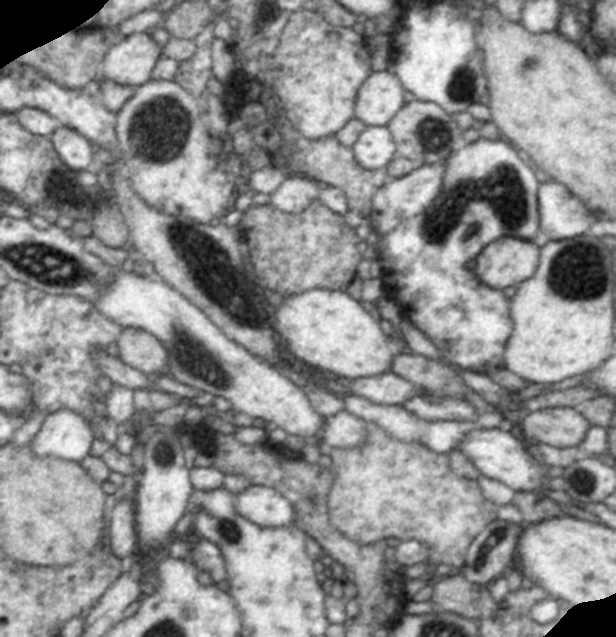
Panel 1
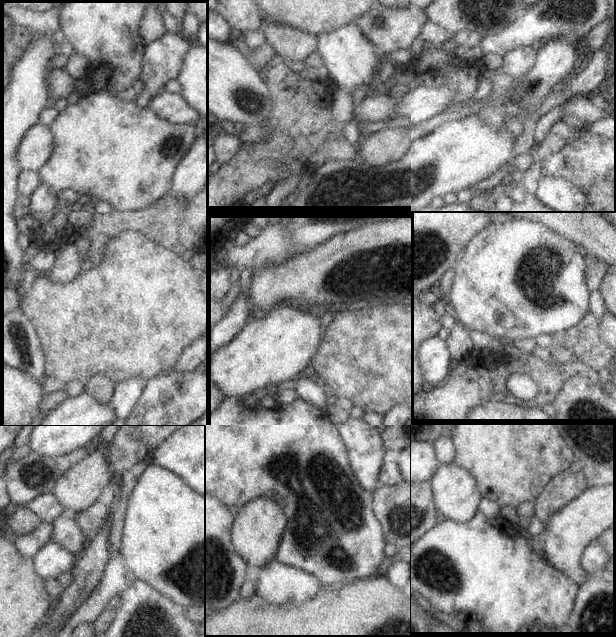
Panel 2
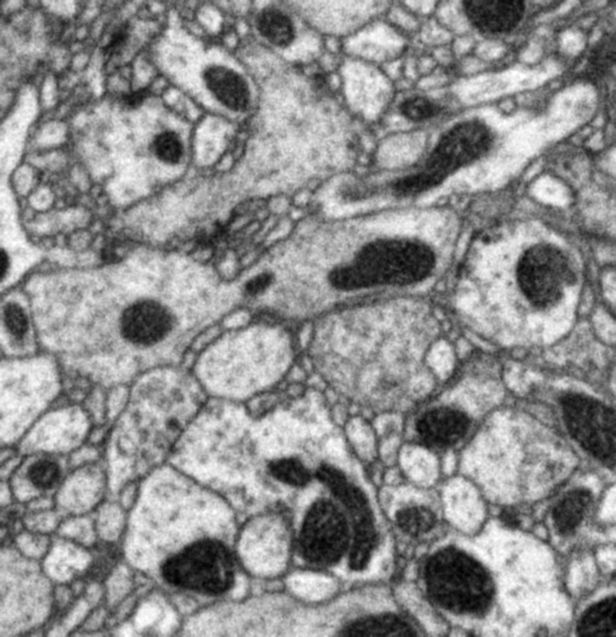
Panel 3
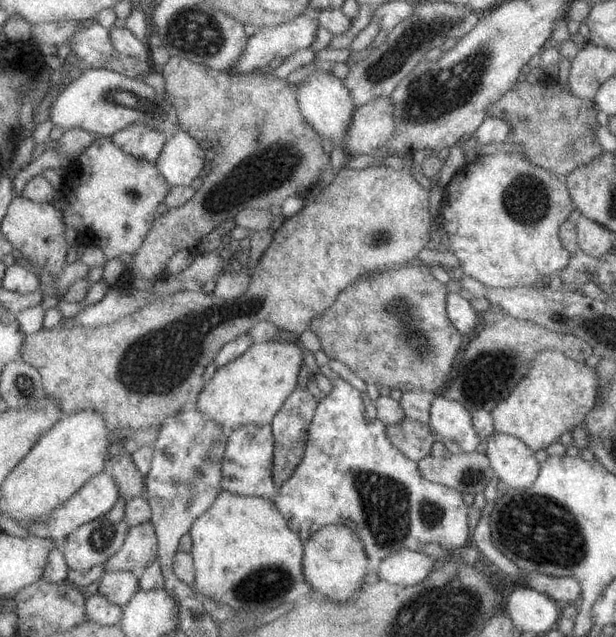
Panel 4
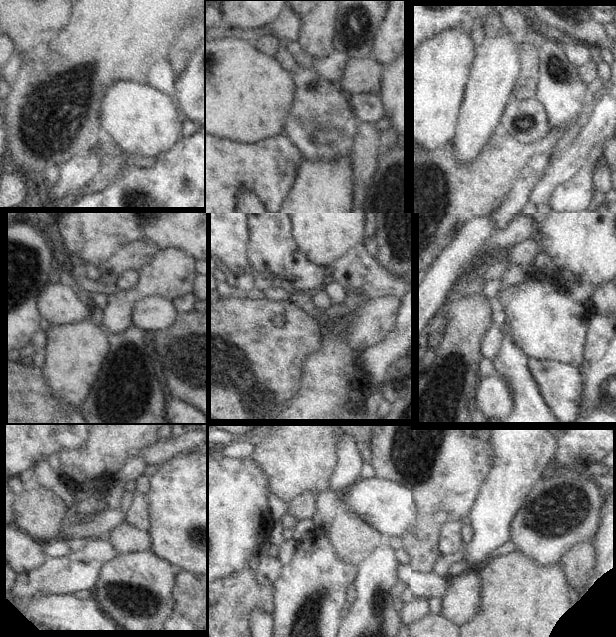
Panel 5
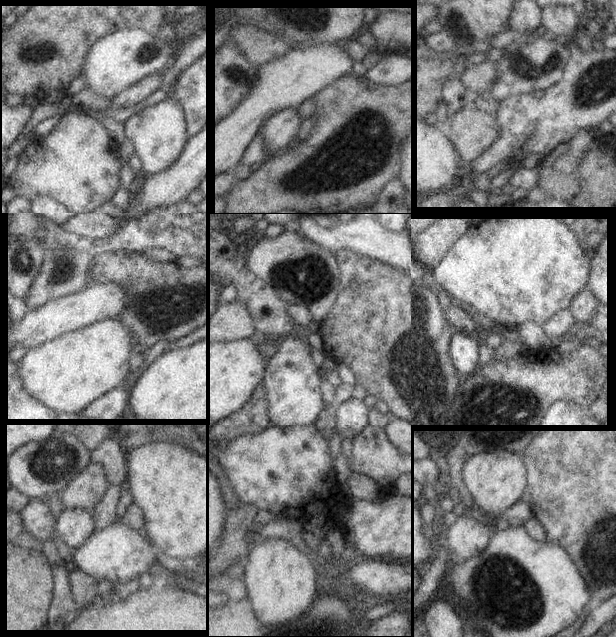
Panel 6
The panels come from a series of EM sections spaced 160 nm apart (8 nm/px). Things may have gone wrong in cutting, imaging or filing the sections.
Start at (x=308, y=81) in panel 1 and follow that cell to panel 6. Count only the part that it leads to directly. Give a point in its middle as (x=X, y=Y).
(x=496, y=479)

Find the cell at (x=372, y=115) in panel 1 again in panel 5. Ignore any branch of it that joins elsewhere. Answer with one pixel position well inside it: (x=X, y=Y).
(x=57, y=303)

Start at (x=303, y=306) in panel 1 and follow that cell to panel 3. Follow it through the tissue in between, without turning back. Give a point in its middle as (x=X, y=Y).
(x=241, y=363)

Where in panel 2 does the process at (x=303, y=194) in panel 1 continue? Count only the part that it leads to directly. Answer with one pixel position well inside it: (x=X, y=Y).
(x=434, y=356)

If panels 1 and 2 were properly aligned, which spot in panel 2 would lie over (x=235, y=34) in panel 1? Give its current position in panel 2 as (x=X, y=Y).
(x=592, y=397)

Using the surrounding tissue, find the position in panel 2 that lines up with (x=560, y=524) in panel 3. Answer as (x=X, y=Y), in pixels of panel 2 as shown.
(x=556, y=518)

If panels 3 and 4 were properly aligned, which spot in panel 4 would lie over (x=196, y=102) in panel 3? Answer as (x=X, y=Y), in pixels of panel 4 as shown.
(x=141, y=141)

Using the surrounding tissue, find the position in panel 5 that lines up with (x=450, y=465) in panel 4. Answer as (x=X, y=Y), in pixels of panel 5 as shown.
(x=116, y=272)

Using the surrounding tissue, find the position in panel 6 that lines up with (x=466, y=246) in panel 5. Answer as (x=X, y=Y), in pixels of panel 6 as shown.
(x=165, y=244)

